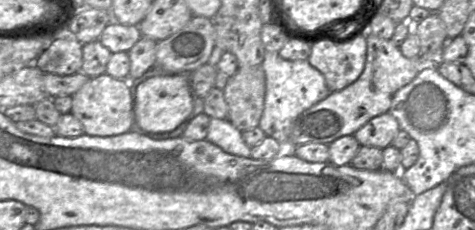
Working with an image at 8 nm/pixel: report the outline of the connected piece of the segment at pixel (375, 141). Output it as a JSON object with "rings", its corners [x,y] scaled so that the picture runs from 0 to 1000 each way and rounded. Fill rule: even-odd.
{"rings":[[[819,487],[783,513],[745,578],[760,635],[808,648],[823,635],[842,565],[838,526]]]}

